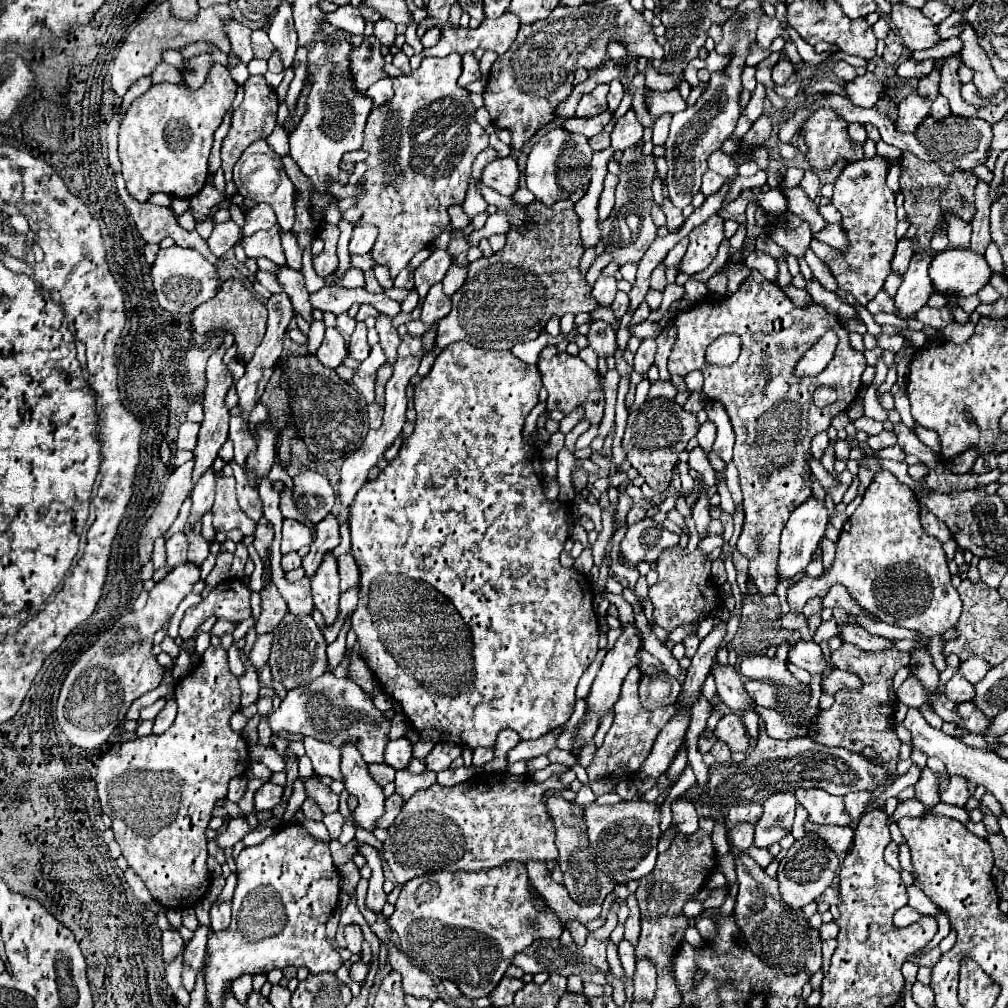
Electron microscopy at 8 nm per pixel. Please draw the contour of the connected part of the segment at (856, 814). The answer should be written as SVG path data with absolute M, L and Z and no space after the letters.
M850 793L844 797L844 803L846 803L846 809L852 817L852 821L858 821L862 817L862 813L868 809L868 803L872 801L872 793Z

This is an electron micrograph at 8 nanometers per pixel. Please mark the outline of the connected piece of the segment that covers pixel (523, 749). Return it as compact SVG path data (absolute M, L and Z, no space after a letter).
M556 727L554 731L550 731L548 735L540 737L540 739L534 739L534 741L520 741L514 749L510 749L510 753L506 755L508 763L514 763L514 761L530 761L534 757L540 757L540 755L546 755L550 749L556 747L556 741L558 741L558 735L564 731L564 727Z

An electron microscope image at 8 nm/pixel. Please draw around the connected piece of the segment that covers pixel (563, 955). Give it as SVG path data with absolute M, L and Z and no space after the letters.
M608 911L606 923L596 929L590 931L586 937L586 943L582 947L578 947L576 943L572 945L562 945L560 941L534 941L534 945L526 947L522 953L518 953L518 957L514 957L514 965L522 967L524 973L562 973L562 977L570 977L570 975L578 975L584 983L598 983L608 987L606 981L606 973L608 973L608 961L606 961L606 945L610 941L610 933L616 927L618 919L614 911Z

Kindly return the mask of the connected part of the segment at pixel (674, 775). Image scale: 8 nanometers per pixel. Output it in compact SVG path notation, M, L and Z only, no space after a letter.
M682 746L680 749L681 750L678 752L676 758L672 762L672 765L666 772L666 776L668 777L671 785L673 785L674 782L677 782L679 780L683 770L689 763L687 758L686 746Z

